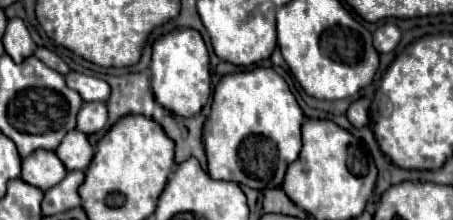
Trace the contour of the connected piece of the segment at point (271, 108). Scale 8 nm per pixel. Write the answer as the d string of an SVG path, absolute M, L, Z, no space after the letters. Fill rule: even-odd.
M254 68L222 76L214 88L212 110L204 124L208 174L214 180L232 180L256 190L280 188L288 164L300 154L302 122L302 108L284 78L272 68ZM246 158L250 158L250 164L242 162Z

